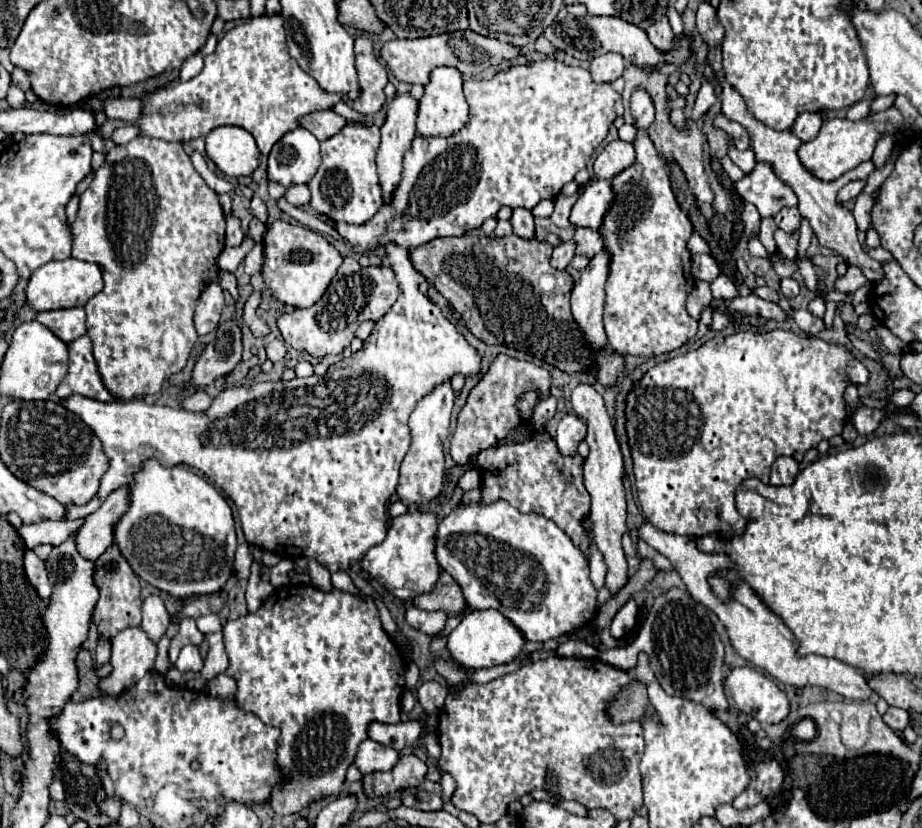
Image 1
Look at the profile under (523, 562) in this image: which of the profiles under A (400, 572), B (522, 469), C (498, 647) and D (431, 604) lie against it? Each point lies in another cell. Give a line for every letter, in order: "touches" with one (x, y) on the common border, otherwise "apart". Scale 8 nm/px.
A: touches (433, 547)
B: touches (542, 516)
C: touches (504, 616)
D: touches (458, 586)

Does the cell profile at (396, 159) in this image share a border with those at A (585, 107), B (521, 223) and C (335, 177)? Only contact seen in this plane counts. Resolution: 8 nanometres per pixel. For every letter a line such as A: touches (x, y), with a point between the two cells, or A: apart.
A: touches (401, 174)
B: apart
C: touches (376, 166)

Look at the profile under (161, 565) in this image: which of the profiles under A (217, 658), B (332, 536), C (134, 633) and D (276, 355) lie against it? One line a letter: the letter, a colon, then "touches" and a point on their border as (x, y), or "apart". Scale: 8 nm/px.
A: apart
B: touches (183, 465)
C: apart
D: apart

